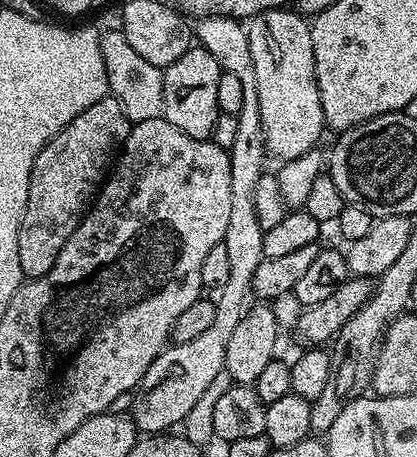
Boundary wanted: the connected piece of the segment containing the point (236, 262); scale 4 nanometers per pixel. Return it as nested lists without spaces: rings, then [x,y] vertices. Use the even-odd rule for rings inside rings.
[[[227,16],[202,18],[196,23],[195,38],[202,48],[211,52],[224,73],[236,76],[243,87],[243,103],[237,115],[238,133],[229,151],[231,160],[231,213],[227,219],[224,245],[229,253],[230,280],[216,295],[215,320],[195,340],[173,342],[166,345],[161,355],[147,368],[136,391],[131,417],[142,435],[152,436],[180,427],[185,417],[211,382],[223,373],[227,344],[235,332],[239,320],[247,309],[253,294],[255,268],[259,268],[263,252],[264,230],[255,212],[255,188],[265,172],[265,137],[262,132],[262,116],[259,111],[259,88],[256,83],[255,60],[251,60],[251,44],[246,27],[238,19]]]

